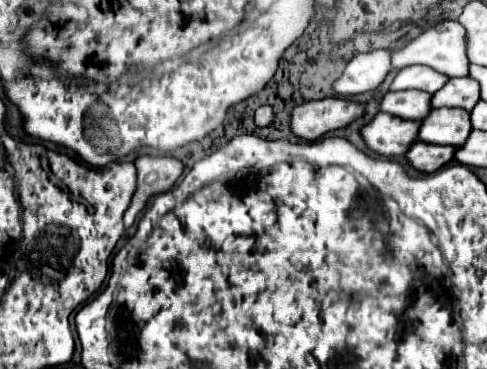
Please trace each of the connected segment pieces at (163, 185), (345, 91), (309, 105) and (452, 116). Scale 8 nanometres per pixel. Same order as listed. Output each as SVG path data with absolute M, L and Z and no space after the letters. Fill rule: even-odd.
M140 155L134 163L138 169L138 187L124 213L124 227L132 227L136 215L146 207L148 199L168 191L184 171L182 161L172 155Z
M378 49L360 53L350 59L340 79L334 81L332 89L336 95L350 97L366 91L374 91L390 71L390 51Z
M328 97L320 101L306 101L296 105L290 113L290 131L304 141L316 141L328 131L346 127L358 115L362 115L362 105L338 97Z
M432 109L422 121L416 139L434 145L458 147L470 135L470 113L462 109Z

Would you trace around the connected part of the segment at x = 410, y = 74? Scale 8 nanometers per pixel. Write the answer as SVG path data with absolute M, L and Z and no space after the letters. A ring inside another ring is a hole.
M410 65L404 67L396 73L390 91L402 91L402 89L420 89L420 91L428 91L434 93L438 91L448 77L438 75L438 71L426 67L426 65Z

